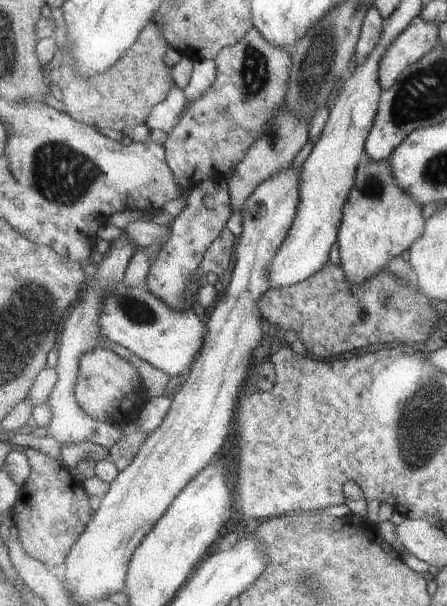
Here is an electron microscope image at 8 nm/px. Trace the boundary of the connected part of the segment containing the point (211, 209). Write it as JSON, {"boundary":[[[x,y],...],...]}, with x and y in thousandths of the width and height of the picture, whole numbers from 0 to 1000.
{"boundary":[[[501,292],[463,297],[445,305],[436,305],[412,328],[416,333],[414,343],[389,360],[389,366],[385,368],[387,388],[358,411],[349,429],[340,434],[340,442],[329,459],[331,475],[383,510],[398,512],[400,515],[405,512],[427,512],[416,510],[421,507],[416,502],[421,470],[430,465],[430,455],[447,444],[450,432],[468,406],[499,384],[499,380],[506,378],[508,365],[517,361],[517,353],[521,351],[519,335],[515,333],[515,315]]]}

